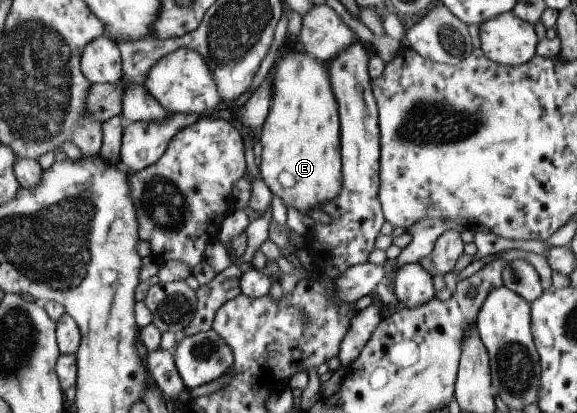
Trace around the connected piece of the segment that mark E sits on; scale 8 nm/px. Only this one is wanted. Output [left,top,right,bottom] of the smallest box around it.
[256,52,340,214]

